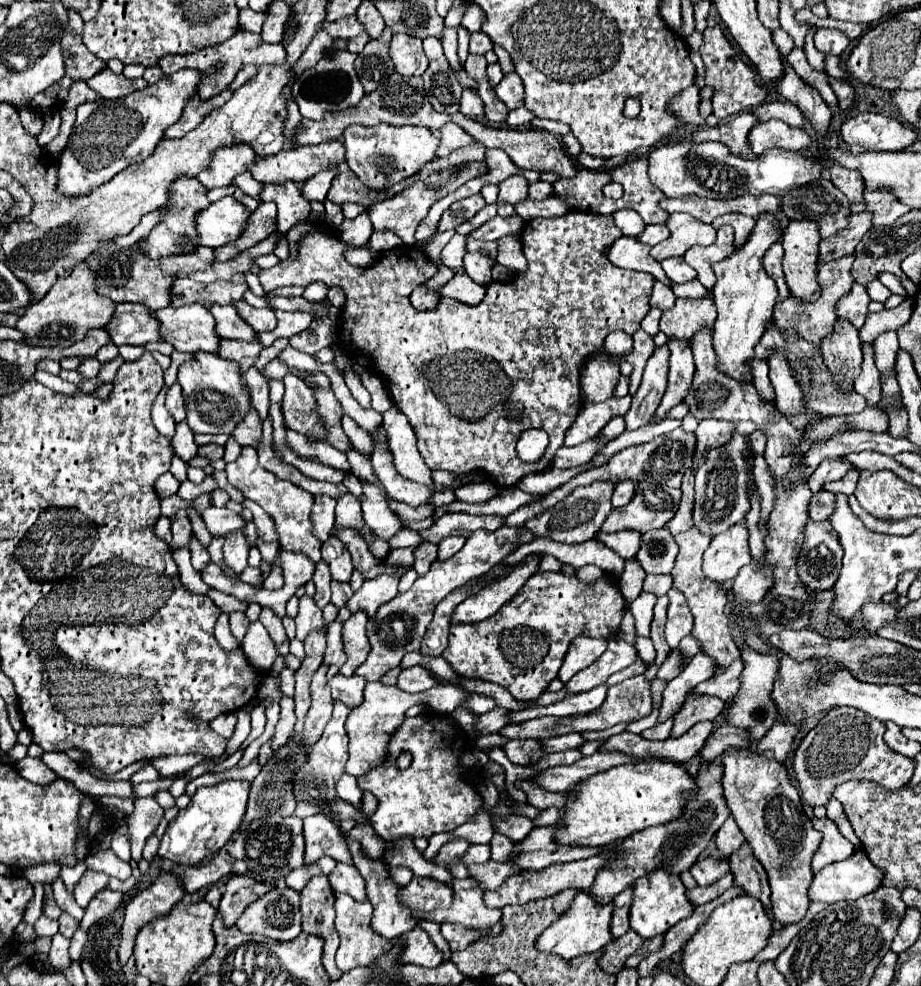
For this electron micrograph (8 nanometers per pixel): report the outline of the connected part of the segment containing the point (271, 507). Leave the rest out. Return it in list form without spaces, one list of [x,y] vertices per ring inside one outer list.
[[[251,446],[243,448],[241,456],[235,462],[227,464],[225,472],[227,472],[227,480],[233,488],[237,488],[245,498],[257,502],[273,518],[275,532],[281,540],[281,548],[303,552],[313,562],[321,560],[321,542],[313,536],[313,520],[311,520],[313,496],[309,492],[305,492],[303,488],[295,486],[293,482],[281,480],[275,474],[261,468],[257,462],[257,450]]]

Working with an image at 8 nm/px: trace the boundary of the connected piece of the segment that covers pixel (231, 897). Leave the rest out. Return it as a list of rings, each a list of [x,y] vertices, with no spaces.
[[[231,876],[225,884],[225,892],[219,904],[219,914],[223,916],[223,924],[227,928],[235,926],[239,914],[243,914],[243,910],[249,904],[263,898],[267,890],[271,890],[271,886],[257,882],[253,876]]]

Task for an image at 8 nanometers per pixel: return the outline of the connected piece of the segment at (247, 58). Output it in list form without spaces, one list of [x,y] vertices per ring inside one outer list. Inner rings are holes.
[[[237,30],[227,42],[223,42],[219,46],[209,46],[209,48],[203,48],[203,50],[197,50],[197,52],[187,55],[169,54],[161,58],[158,66],[163,70],[165,75],[175,73],[177,69],[192,68],[199,70],[201,72],[199,98],[201,100],[209,100],[209,98],[221,94],[223,90],[227,90],[231,86],[231,82],[235,80],[237,72],[243,66],[247,66],[251,62],[255,66],[263,66],[263,64],[281,65],[285,61],[285,56],[285,50],[281,43],[268,44],[267,42],[261,42],[261,34]]]

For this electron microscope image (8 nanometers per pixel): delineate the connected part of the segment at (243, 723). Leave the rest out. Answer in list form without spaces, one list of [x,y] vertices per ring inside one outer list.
[[[241,708],[235,714],[237,714],[237,726],[235,726],[235,732],[233,732],[233,736],[231,736],[229,744],[227,744],[227,752],[229,754],[233,754],[251,732],[251,717],[250,714],[245,712],[245,708]]]

